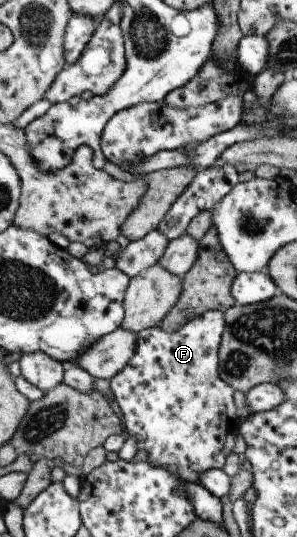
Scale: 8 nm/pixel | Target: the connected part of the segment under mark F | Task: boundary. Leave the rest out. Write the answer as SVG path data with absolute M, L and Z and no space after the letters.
M217 310L206 311L174 333L159 326L144 329L137 334L134 357L111 378L113 397L124 415L126 432L136 437L138 450L148 453L148 463L170 469L186 482L196 485L200 485L200 475L204 471L223 469L242 423L236 411L235 390L219 375L219 348L226 323L224 314Z

